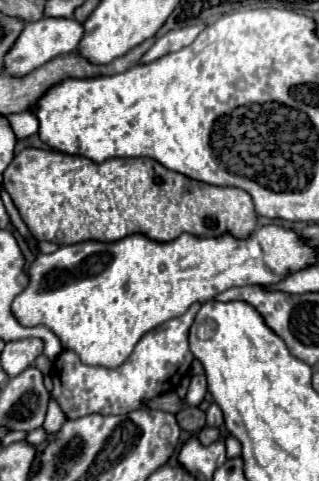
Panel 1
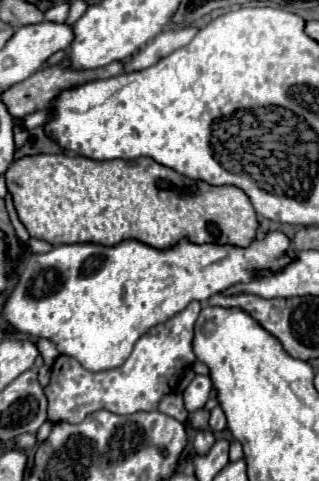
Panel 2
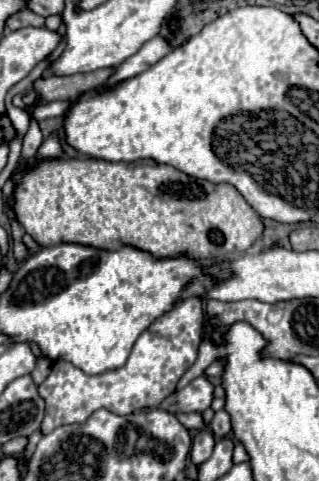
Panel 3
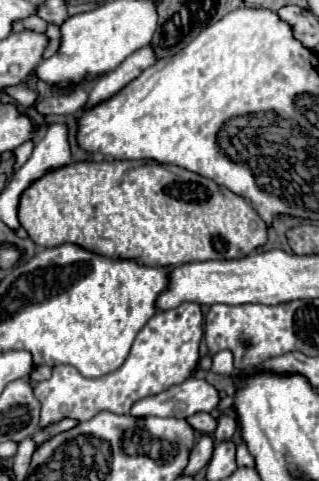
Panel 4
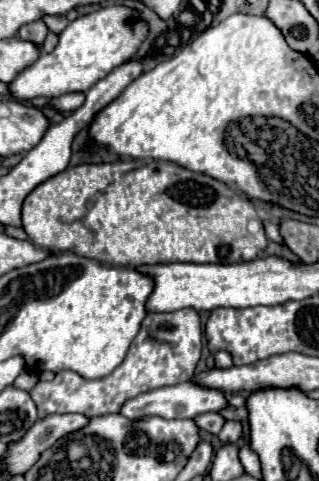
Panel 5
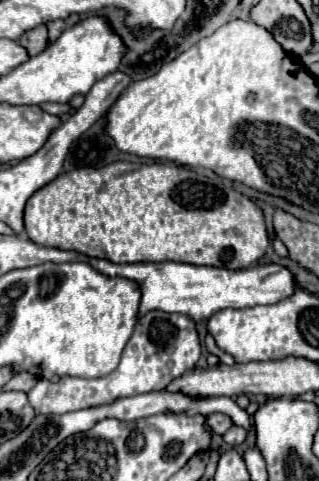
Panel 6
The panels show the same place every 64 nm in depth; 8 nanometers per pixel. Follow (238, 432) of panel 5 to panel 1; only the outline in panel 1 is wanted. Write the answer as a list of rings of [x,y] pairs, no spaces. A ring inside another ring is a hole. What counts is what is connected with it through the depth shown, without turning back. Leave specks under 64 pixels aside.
[[[212,404],[212,406],[208,408],[206,416],[208,416],[208,426],[222,428],[222,424],[224,424],[224,416],[222,416],[222,410],[220,410],[216,404]]]

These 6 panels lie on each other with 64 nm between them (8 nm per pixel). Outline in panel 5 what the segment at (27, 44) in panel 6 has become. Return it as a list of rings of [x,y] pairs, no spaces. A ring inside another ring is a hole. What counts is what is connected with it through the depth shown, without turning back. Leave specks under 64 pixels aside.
[[[38,20],[36,24],[26,24],[26,26],[20,28],[20,32],[18,32],[18,36],[20,36],[22,40],[32,42],[38,50],[42,48],[46,34],[48,34],[48,28],[46,28],[46,24],[44,24],[42,20]]]

